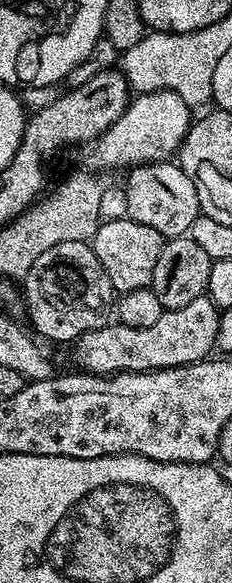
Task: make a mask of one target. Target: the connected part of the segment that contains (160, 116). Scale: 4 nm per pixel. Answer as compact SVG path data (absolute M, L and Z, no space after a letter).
M167 89L137 94L136 101L139 105L127 105L120 119L116 119L116 123L112 123L93 146L94 157L100 164L133 167L148 161L164 161L177 154L178 146L192 124L191 106L186 105L180 95Z

